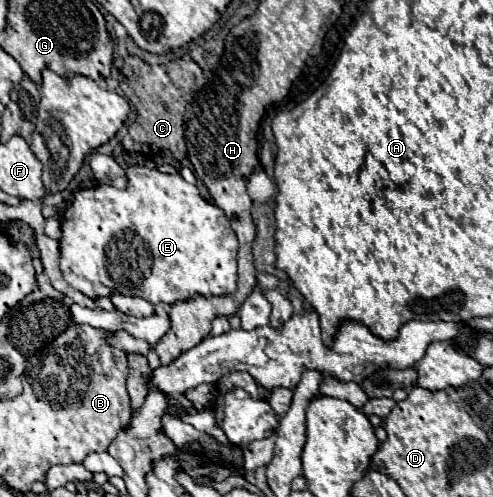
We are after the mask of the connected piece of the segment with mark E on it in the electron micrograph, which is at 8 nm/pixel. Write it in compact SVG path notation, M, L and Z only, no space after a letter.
M133 165L129 167L129 185L123 191L111 185L80 189L63 215L61 229L63 237L59 239L59 247L63 277L73 289L91 299L121 293L143 297L151 303L173 305L197 295L231 295L237 289L239 243L229 219L217 205L207 203L195 185L187 183L179 175L167 175L157 169Z

